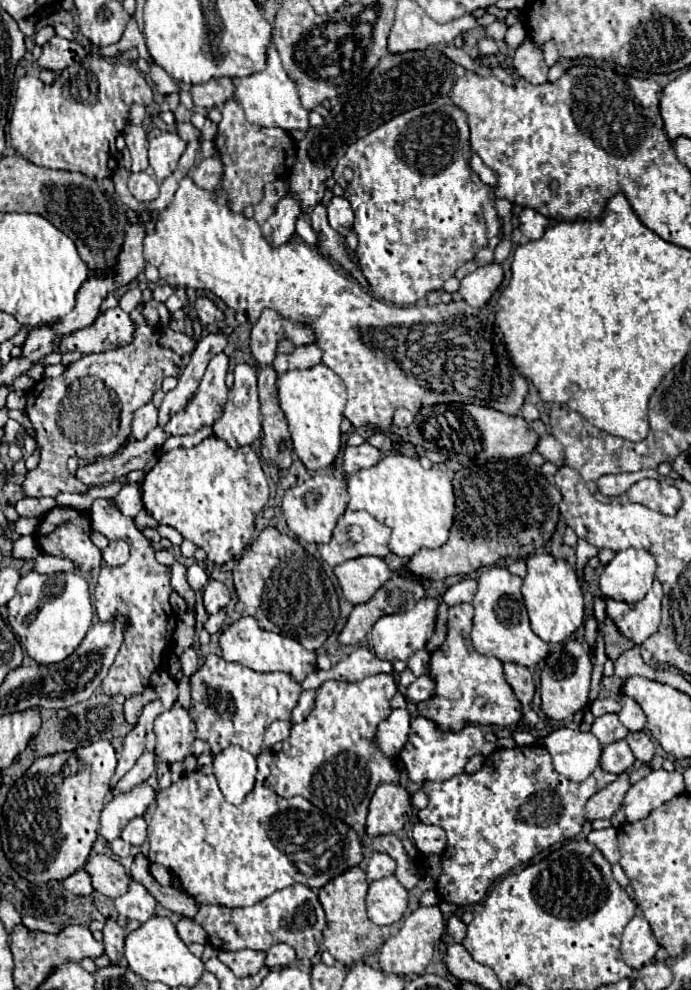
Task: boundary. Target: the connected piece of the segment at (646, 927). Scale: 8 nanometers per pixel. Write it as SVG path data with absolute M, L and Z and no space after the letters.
M632 918L622 934L622 944L620 944L622 960L630 968L638 970L640 966L654 960L656 950L658 942L650 930L650 924L644 918Z

